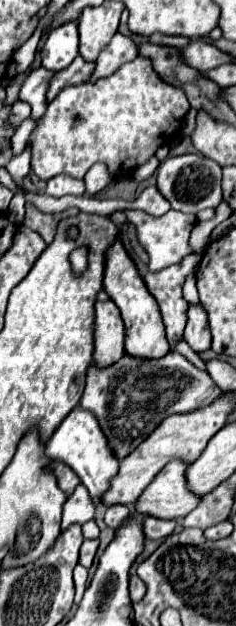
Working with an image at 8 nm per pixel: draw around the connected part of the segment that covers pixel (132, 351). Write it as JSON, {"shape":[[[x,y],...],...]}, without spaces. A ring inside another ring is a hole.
{"shape":[[[121,235],[115,237],[113,245],[105,251],[105,279],[103,289],[107,295],[115,301],[115,305],[121,309],[121,317],[125,319],[127,337],[125,337],[125,351],[133,357],[143,359],[157,359],[169,351],[169,343],[165,337],[165,325],[161,319],[161,309],[157,299],[149,293],[137,265],[125,251],[125,245],[121,241]]]}

